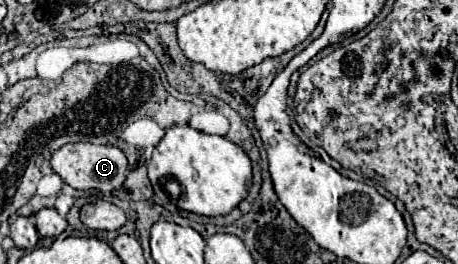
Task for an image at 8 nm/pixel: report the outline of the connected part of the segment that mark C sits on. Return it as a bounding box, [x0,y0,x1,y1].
[51,142,129,192]

